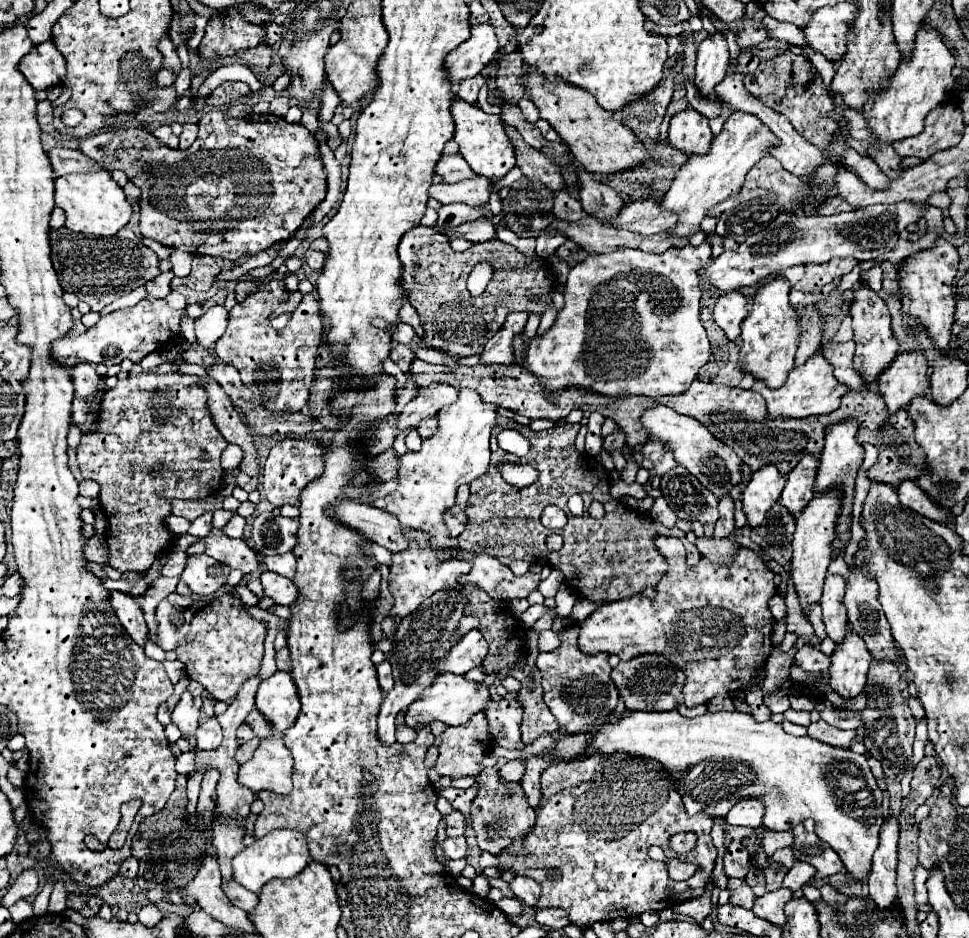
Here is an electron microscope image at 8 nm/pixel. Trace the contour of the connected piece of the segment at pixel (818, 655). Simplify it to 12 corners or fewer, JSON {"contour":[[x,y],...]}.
{"contour":[[806,644],[794,664],[806,672],[830,668],[830,658],[818,646]]}

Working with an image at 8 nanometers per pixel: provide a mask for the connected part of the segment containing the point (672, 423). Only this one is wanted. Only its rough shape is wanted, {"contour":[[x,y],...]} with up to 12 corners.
{"contour":[[666,406],[642,414],[652,438],[716,498],[742,482],[742,460],[698,420]]}

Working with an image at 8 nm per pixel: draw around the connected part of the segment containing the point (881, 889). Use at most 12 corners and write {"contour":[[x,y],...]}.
{"contour":[[898,820],[882,824],[868,876],[880,910],[896,900]]}

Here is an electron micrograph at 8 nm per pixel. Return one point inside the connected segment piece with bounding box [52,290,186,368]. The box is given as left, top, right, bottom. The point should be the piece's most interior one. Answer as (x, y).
(132, 333)

